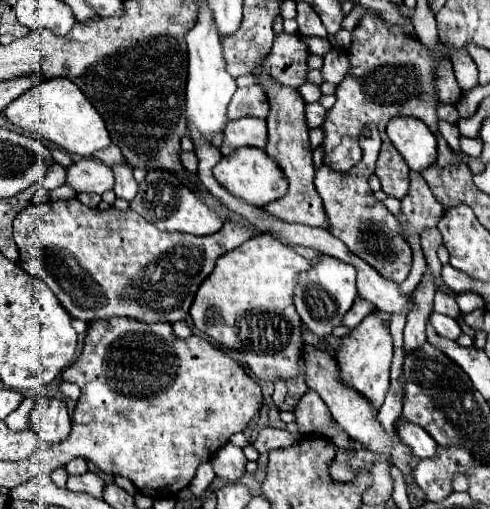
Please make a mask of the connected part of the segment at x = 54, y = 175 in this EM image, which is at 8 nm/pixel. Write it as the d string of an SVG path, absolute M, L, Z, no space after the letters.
M55 163L55 167L51 167L49 173L41 179L41 189L49 191L49 189L55 189L55 187L61 187L65 183L65 173L67 173L67 169L63 165Z

